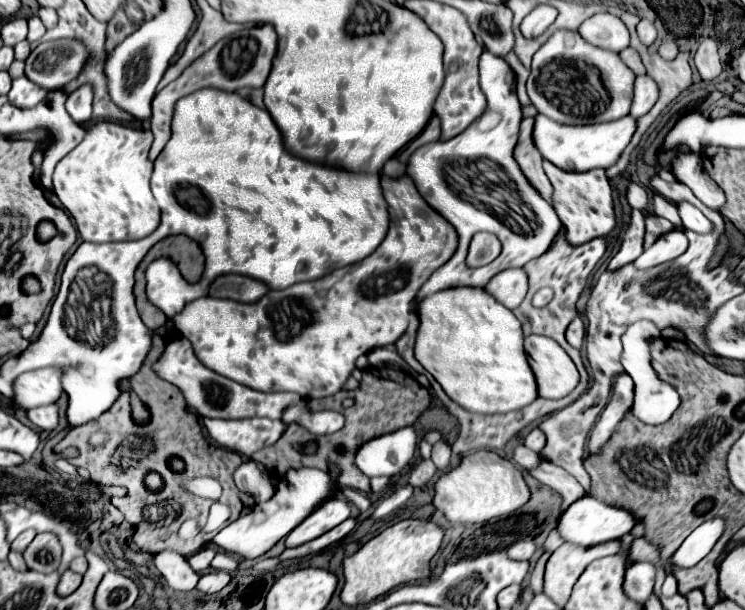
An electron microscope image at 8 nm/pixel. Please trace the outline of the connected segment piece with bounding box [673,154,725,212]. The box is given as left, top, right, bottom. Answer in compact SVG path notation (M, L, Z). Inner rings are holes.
M677 154L673 160L673 174L679 182L687 184L693 194L711 210L721 210L725 204L725 194L723 190L707 176L703 162L695 154Z

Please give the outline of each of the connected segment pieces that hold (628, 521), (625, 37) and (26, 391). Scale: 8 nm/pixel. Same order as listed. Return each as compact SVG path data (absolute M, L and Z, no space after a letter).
M583 496L581 500L575 500L561 514L555 530L559 532L563 542L577 544L577 546L597 546L597 544L603 544L609 540L619 540L621 536L629 534L633 526L635 526L635 518L629 512L625 512L623 508L613 508L613 506L607 506L607 504L591 498L591 496Z
M607 12L591 16L577 28L577 32L589 44L611 52L621 52L623 48L629 46L629 32L625 24L617 16Z
M41 368L21 374L15 382L17 394L13 402L23 410L57 402L57 398L63 394L61 376L63 376L61 368Z

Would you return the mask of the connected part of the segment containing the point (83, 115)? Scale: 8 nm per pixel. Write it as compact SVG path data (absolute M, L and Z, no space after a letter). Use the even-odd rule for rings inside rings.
M81 86L67 98L67 112L77 124L83 124L91 118L91 104L93 104L93 90L91 86Z

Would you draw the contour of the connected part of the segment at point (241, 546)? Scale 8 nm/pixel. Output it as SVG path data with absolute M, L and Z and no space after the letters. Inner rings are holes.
M291 468L279 480L277 492L273 494L271 500L255 506L249 514L237 518L229 526L225 526L213 538L213 544L217 544L225 552L243 556L245 560L259 558L273 544L277 544L283 536L287 536L295 526L299 526L305 520L305 516L309 516L315 510L315 506L319 506L323 500L327 500L335 490L337 490L337 486L331 482L327 472L317 470L317 468L297 468L297 470Z

